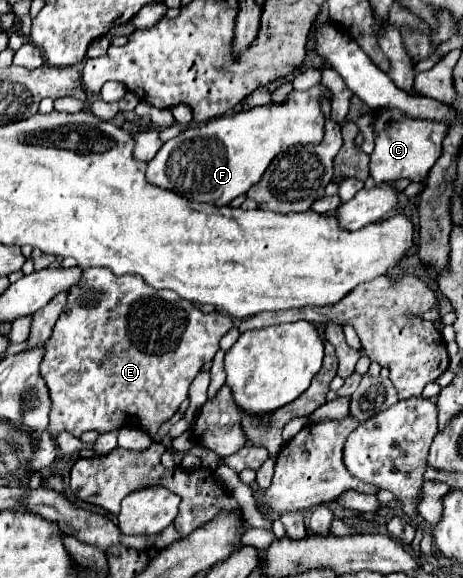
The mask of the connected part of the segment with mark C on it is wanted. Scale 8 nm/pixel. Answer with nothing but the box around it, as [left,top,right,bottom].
[370,107,446,185]

